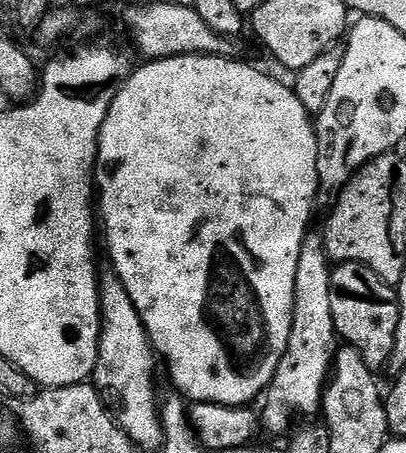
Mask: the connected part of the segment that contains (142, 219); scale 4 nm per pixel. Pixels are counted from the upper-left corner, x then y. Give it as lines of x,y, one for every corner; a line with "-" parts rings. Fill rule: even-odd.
174,56
168,60
153,60
144,63
144,68
136,67
131,73
131,77
124,82
117,98
113,98
113,106
109,106
109,114
99,131
99,155
97,157
97,167
93,173
94,183
97,185
97,208
101,213
101,228
107,231
107,248
111,251
110,267
121,278
125,290
129,290
129,298
137,306
141,314
144,326
147,327
147,334
151,338
152,349
160,357
167,359
167,372
171,375
171,380
176,384
178,391
191,402
213,402
221,406
233,406
241,408
254,405
255,399
262,397
266,393
268,386
273,382
277,374
277,366
289,346
289,334
293,326
293,316
295,310
295,287
297,286
297,262
301,258
301,246
305,242
307,233
312,227
311,211
315,208
315,196
320,195
319,175
317,174
317,138
315,137
315,125
312,113
301,106
297,98
294,87
282,84
279,80
274,80
271,76
266,76
263,72
258,72
255,68
250,68
247,64
242,64
236,58
225,56

